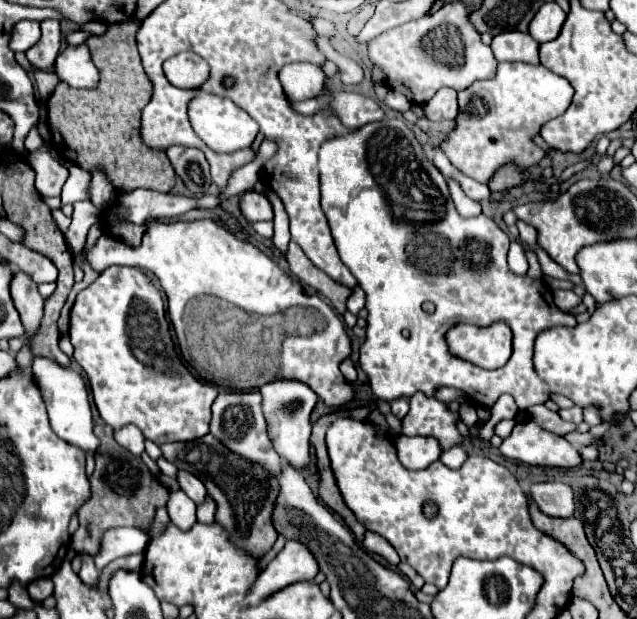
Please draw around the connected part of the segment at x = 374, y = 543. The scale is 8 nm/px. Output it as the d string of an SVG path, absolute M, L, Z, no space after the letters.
M366 532L362 544L364 544L364 548L366 548L368 552L374 552L374 554L382 556L382 558L384 558L386 562L390 562L392 566L396 566L396 564L400 562L400 558L398 558L396 550L392 548L392 544L388 544L382 536L376 536L376 532Z

